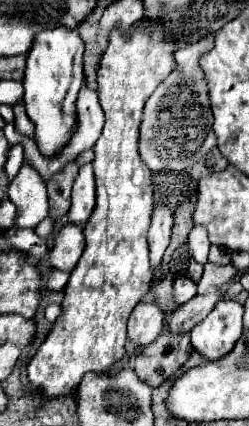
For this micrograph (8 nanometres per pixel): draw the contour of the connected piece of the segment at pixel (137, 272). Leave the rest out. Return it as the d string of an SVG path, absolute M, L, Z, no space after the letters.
M139 22L129 32L113 30L101 58L97 92L107 122L93 148L97 206L83 228L83 256L63 290L63 312L27 364L29 382L45 400L59 396L75 398L87 372L107 374L109 366L125 356L127 318L149 290L151 262L147 230L153 212L153 190L151 170L143 166L137 150L139 122L147 98L175 68L173 48L175 44L165 40L163 26L157 22Z

